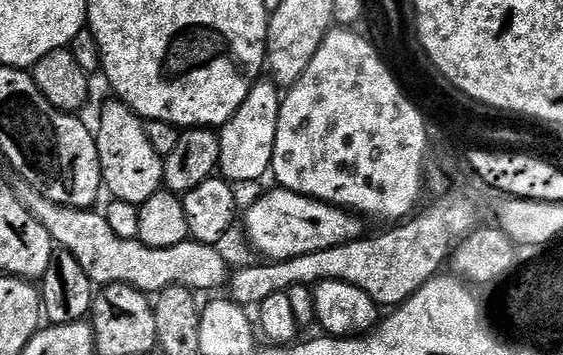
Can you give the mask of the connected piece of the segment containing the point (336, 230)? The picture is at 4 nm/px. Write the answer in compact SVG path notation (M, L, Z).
M280 187L265 191L253 206L244 210L243 217L244 235L252 246L252 252L262 253L262 258L271 261L286 261L315 251L327 251L349 241L359 241L363 236L363 221L358 214Z

